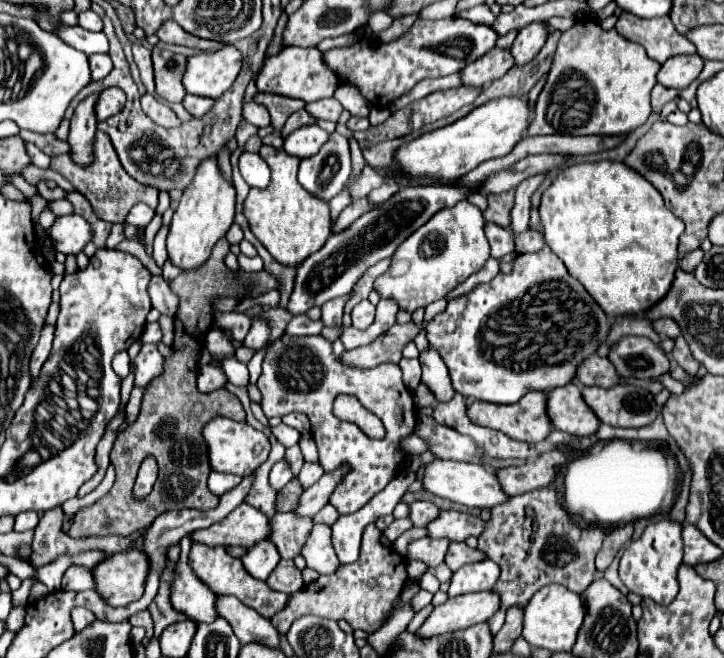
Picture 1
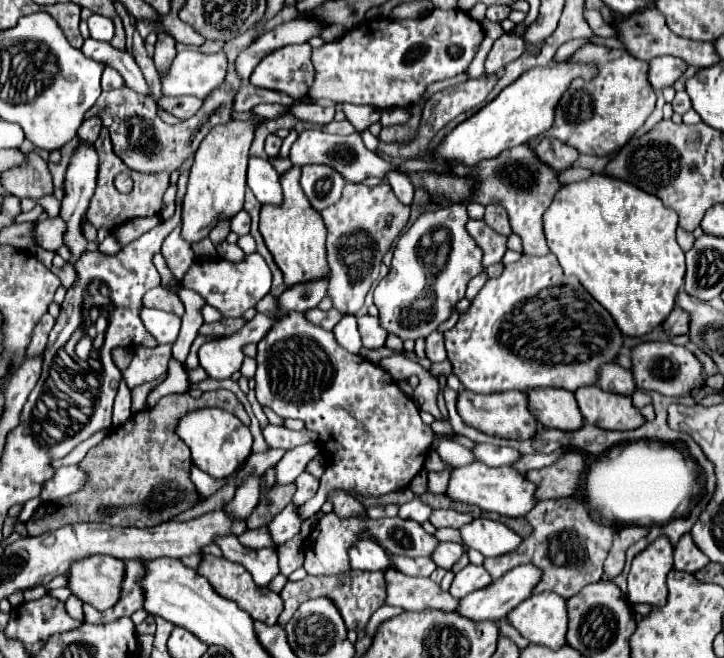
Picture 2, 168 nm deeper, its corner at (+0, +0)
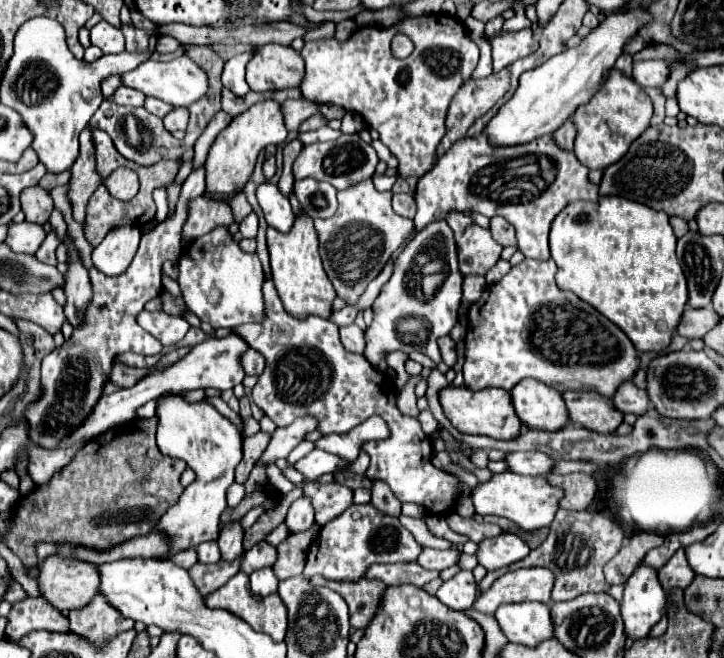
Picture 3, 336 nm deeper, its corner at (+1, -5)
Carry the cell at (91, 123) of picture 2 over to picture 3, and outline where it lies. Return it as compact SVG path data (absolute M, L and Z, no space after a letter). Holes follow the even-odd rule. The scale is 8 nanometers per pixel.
M87 127L85 131L81 131L81 149L79 149L77 161L71 167L71 187L69 187L73 219L79 225L85 225L87 199L93 195L99 183L101 183L101 177L95 171L93 135L91 135L91 127Z

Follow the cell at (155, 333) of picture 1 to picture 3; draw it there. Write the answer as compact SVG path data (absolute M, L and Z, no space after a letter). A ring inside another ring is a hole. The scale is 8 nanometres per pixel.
M141 311L137 315L137 323L149 331L155 339L161 341L163 347L173 347L177 345L187 329L189 329L189 323L183 319L183 317L177 317L177 315L167 315L165 311Z

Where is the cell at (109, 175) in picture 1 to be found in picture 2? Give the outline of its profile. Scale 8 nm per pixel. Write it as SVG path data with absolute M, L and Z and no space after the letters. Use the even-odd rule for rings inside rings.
M106 128L100 130L100 138L94 144L100 164L98 164L98 186L96 186L96 194L90 200L90 208L86 218L96 226L96 228L106 228L106 230L114 230L120 224L134 220L134 218L144 218L144 216L158 216L160 208L162 208L162 196L170 184L170 174L168 172L154 172L154 174L142 174L142 172L130 172L130 168L126 168L126 164L122 164L122 160L118 160L118 156L112 150L110 144L110 136L106 132ZM126 172L132 176L134 180L134 190L130 194L118 194L118 190L114 188L114 176Z

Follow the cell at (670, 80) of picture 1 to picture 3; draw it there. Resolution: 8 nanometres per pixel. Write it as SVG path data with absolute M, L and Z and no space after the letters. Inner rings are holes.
M651 59L651 61L639 61L633 63L633 79L639 79L641 87L663 87L669 79L669 67L665 61Z

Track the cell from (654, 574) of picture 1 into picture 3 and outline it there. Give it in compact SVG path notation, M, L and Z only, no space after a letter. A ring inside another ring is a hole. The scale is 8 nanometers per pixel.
M637 567L625 583L621 615L627 637L641 639L665 613L665 593L655 567Z

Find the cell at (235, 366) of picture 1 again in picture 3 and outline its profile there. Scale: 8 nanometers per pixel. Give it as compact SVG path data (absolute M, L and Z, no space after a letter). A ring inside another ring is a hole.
M231 333L231 335L223 337L223 339L209 337L207 341L195 345L181 361L177 361L169 369L165 369L161 373L159 371L153 371L151 375L147 375L145 379L141 379L139 383L135 383L129 389L119 389L119 391L115 391L111 395L103 395L101 401L95 405L93 413L85 419L85 423L79 429L73 429L71 437L67 437L65 439L65 445L61 445L61 447L67 447L67 445L77 443L81 437L97 437L97 435L105 433L105 429L113 429L115 425L121 425L125 421L135 419L137 417L137 409L141 405L145 405L147 401L159 397L165 391L179 393L179 391L205 389L205 387L215 387L219 391L233 389L245 377L245 371L241 369L241 355L247 349L249 349L249 345L245 343L245 339L239 337L239 335L235 335L235 333Z

